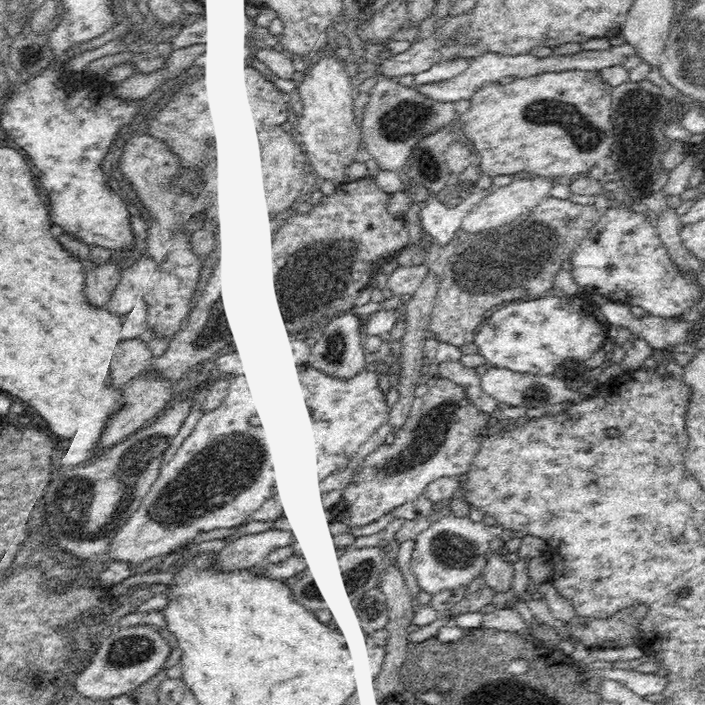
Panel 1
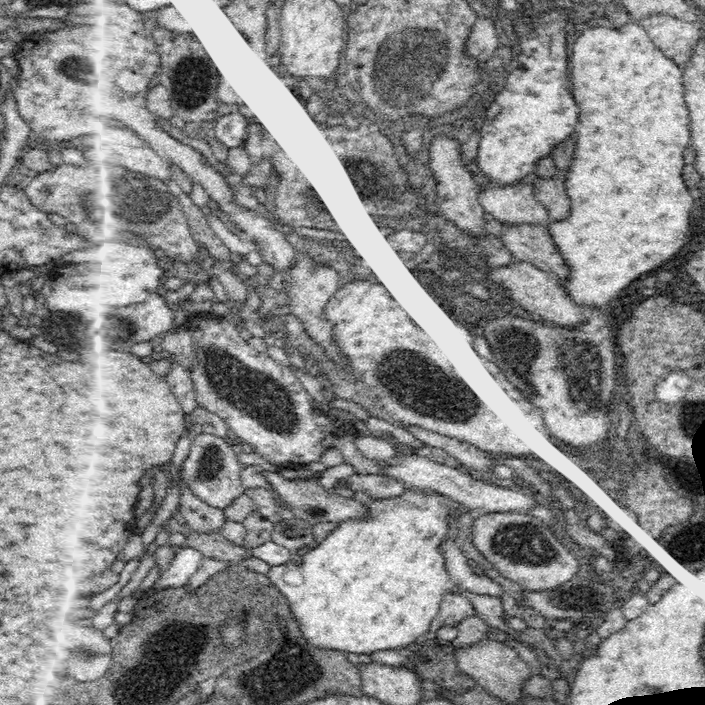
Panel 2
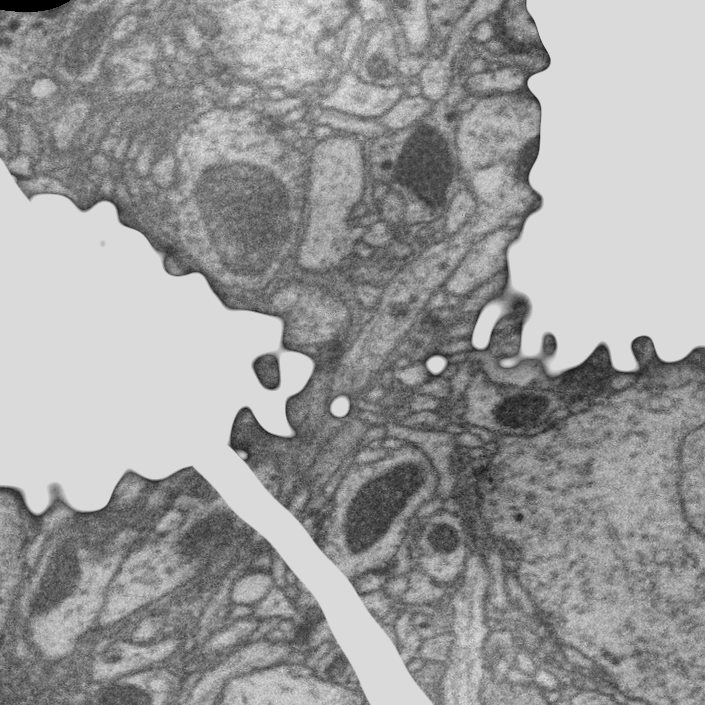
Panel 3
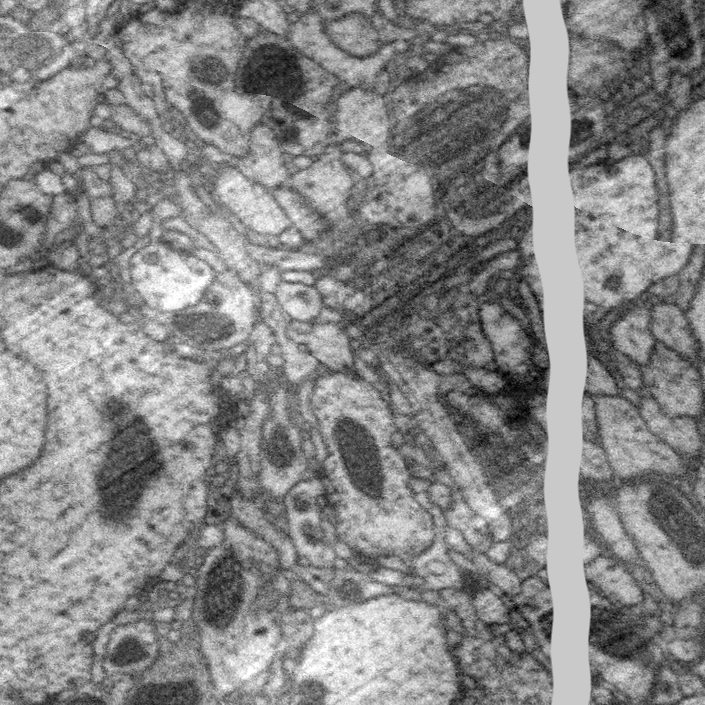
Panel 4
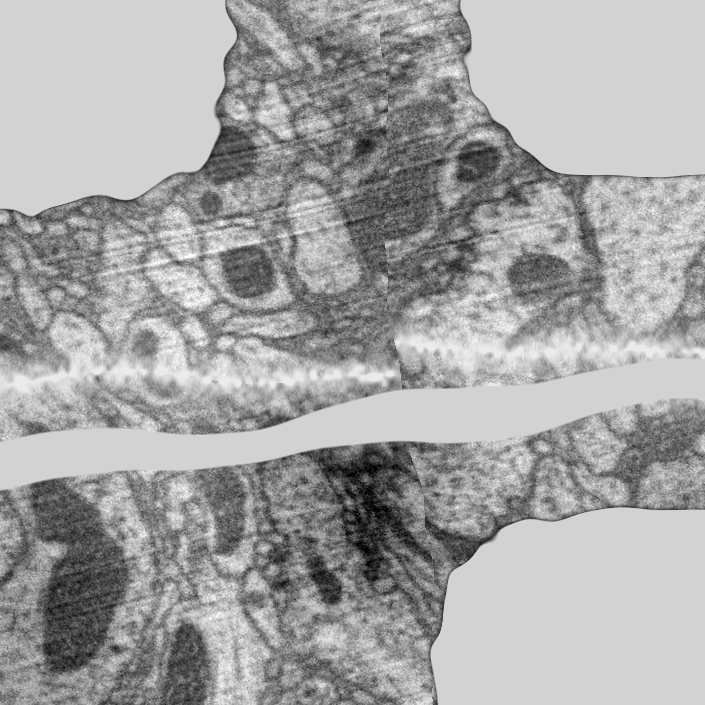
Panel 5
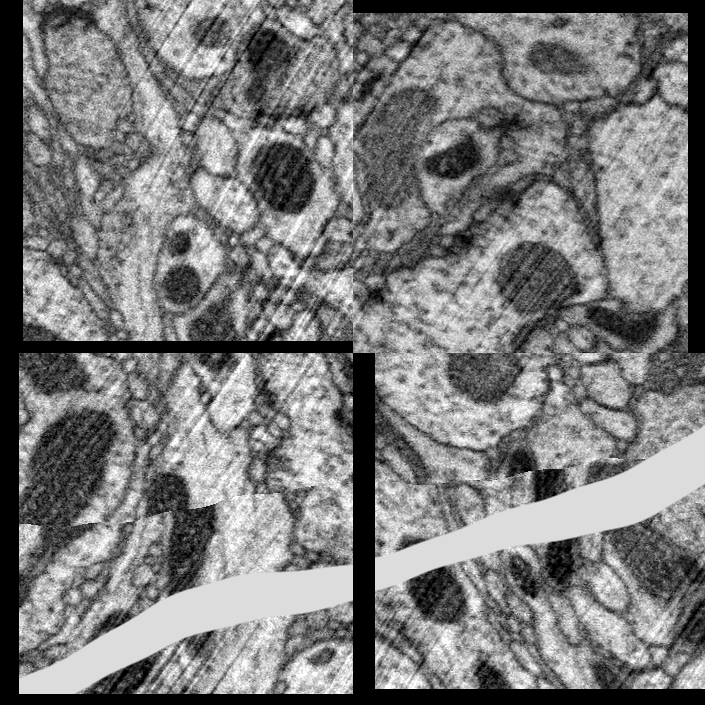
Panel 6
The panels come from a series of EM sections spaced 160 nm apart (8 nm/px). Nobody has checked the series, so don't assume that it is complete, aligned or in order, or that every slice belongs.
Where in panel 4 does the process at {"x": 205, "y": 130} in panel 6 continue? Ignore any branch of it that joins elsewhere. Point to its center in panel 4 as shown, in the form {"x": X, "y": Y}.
{"x": 265, "y": 164}

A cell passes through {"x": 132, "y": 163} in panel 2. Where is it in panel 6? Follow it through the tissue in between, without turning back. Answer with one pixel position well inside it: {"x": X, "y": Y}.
{"x": 233, "y": 207}

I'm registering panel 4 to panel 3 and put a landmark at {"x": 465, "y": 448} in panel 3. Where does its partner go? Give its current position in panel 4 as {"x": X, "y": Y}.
{"x": 262, "y": 376}

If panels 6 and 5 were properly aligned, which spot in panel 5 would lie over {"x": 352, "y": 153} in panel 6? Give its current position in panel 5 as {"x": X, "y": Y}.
{"x": 310, "y": 244}

